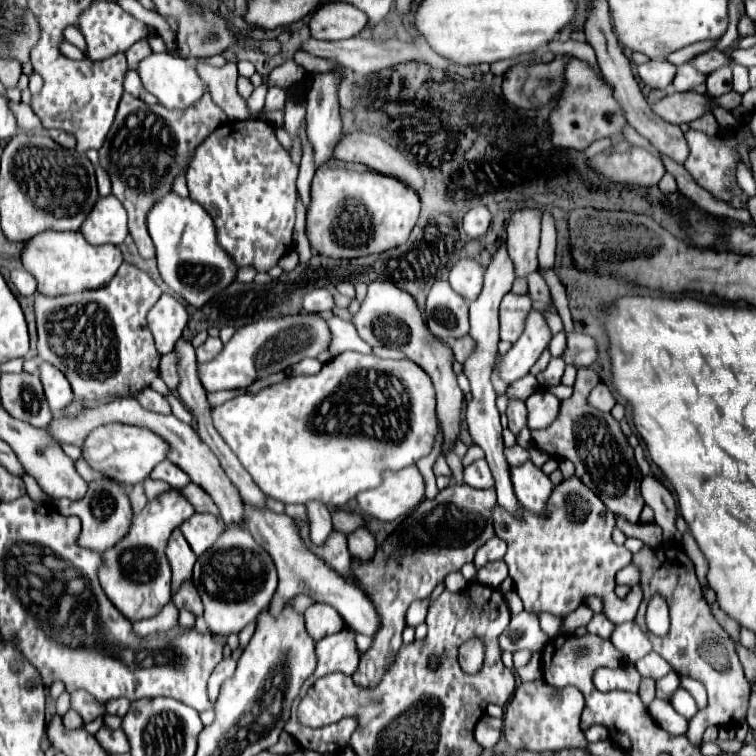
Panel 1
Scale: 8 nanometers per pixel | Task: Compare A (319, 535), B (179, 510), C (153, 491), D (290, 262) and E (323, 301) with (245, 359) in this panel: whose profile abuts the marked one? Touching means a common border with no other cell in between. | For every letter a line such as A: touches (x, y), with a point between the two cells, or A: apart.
A: apart
B: apart
C: apart
D: apart
E: touches (308, 313)

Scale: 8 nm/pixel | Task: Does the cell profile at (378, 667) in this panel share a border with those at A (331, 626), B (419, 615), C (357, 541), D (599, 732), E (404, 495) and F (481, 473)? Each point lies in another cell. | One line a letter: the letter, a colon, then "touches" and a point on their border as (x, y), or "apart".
A: apart
B: touches (411, 605)
C: touches (368, 558)
D: apart
E: touches (411, 509)
F: touches (478, 488)

